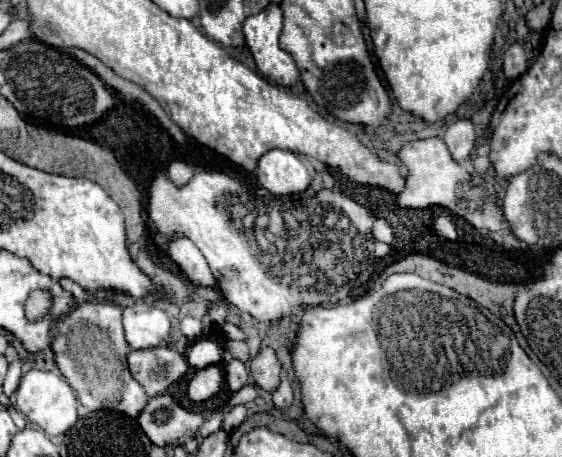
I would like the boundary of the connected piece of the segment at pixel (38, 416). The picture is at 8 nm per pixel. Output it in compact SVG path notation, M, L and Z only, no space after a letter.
M32 369L20 379L20 385L16 391L16 409L20 413L24 413L28 417L28 421L42 427L48 435L66 433L76 423L76 419L78 419L76 405L78 405L78 401L76 401L72 387L68 385L68 381L52 371Z

